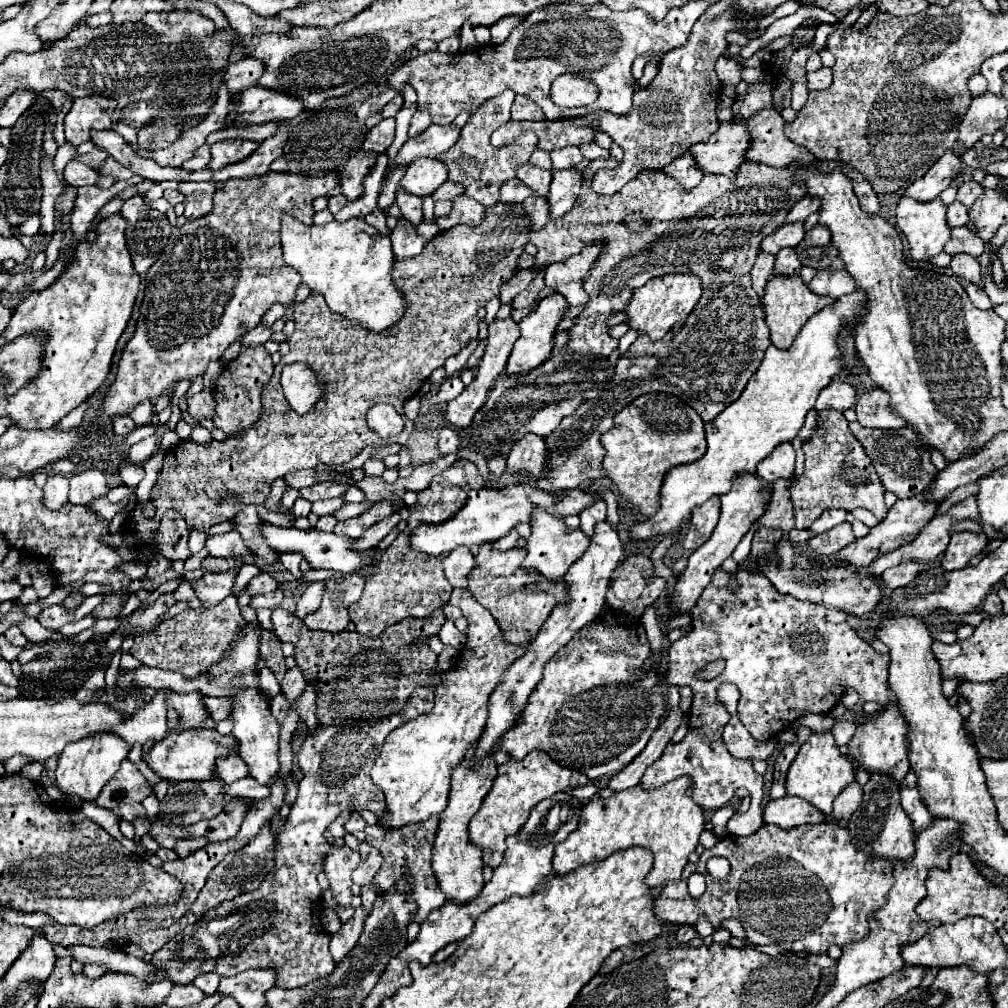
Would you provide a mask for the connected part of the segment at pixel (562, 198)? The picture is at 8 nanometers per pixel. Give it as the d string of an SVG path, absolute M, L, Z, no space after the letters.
M553 170L553 182L549 190L549 202L551 202L551 218L561 218L567 214L581 190L583 176L581 170Z

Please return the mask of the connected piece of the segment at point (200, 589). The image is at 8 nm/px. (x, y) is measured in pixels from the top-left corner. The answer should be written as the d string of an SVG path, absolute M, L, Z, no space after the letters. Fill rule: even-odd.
M205 572L197 582L189 582L189 584L195 590L197 598L201 600L203 608L209 608L209 606L217 606L225 596L231 594L233 580L235 580L235 572L221 572L221 574Z

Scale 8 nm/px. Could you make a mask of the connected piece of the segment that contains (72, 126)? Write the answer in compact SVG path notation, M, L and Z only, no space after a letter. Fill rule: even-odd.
M105 96L75 98L73 108L65 114L65 140L69 144L89 142L91 130L109 130L111 114L117 108L117 100Z

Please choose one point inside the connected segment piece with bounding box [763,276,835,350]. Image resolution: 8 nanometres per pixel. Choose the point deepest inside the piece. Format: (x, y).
(789, 303)

